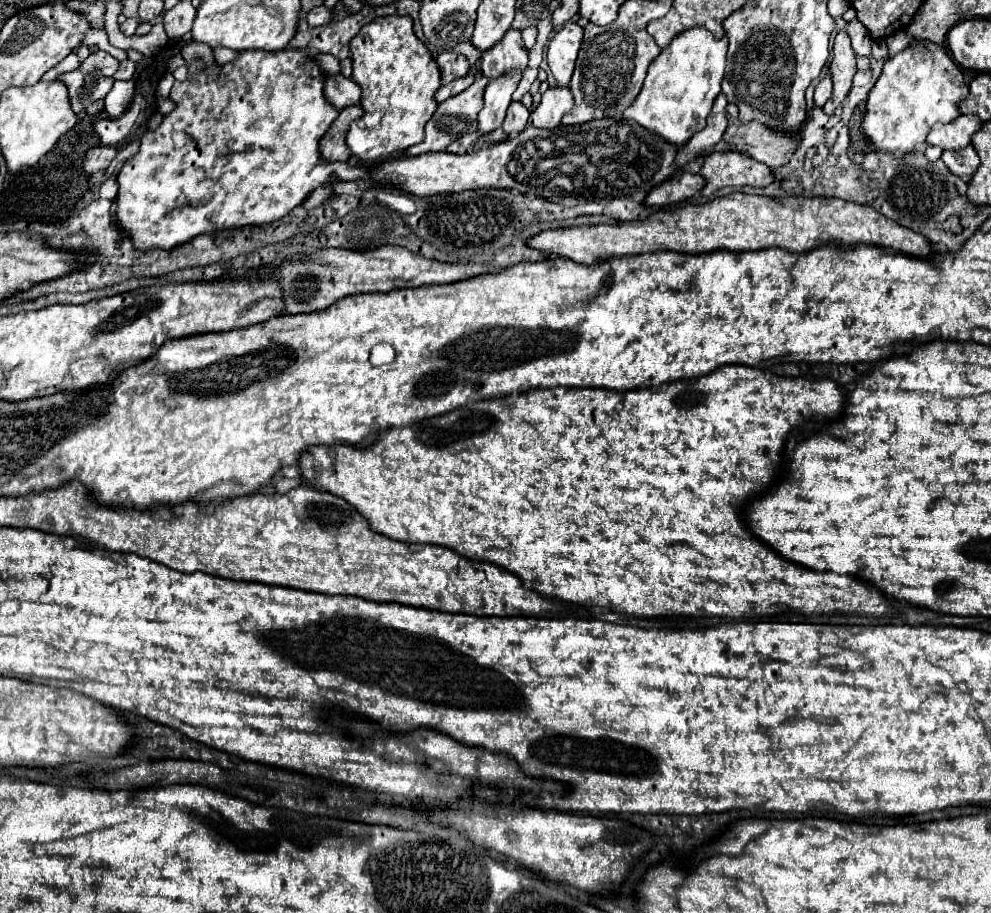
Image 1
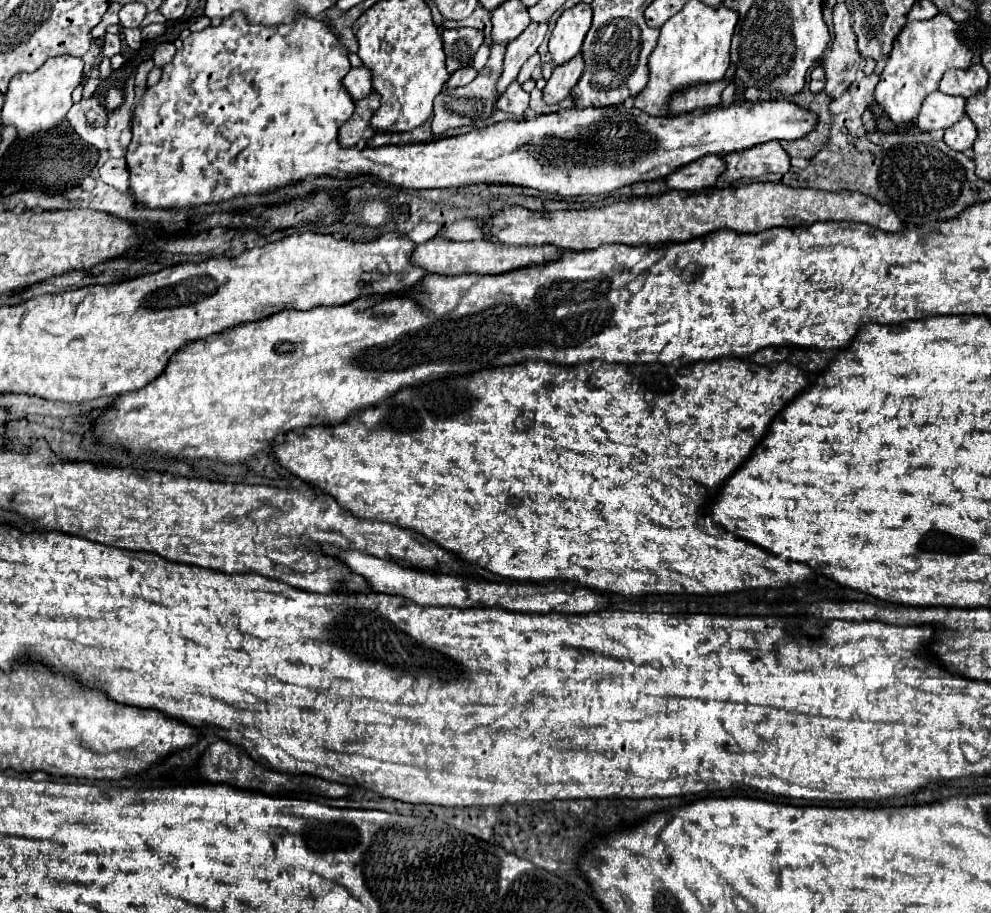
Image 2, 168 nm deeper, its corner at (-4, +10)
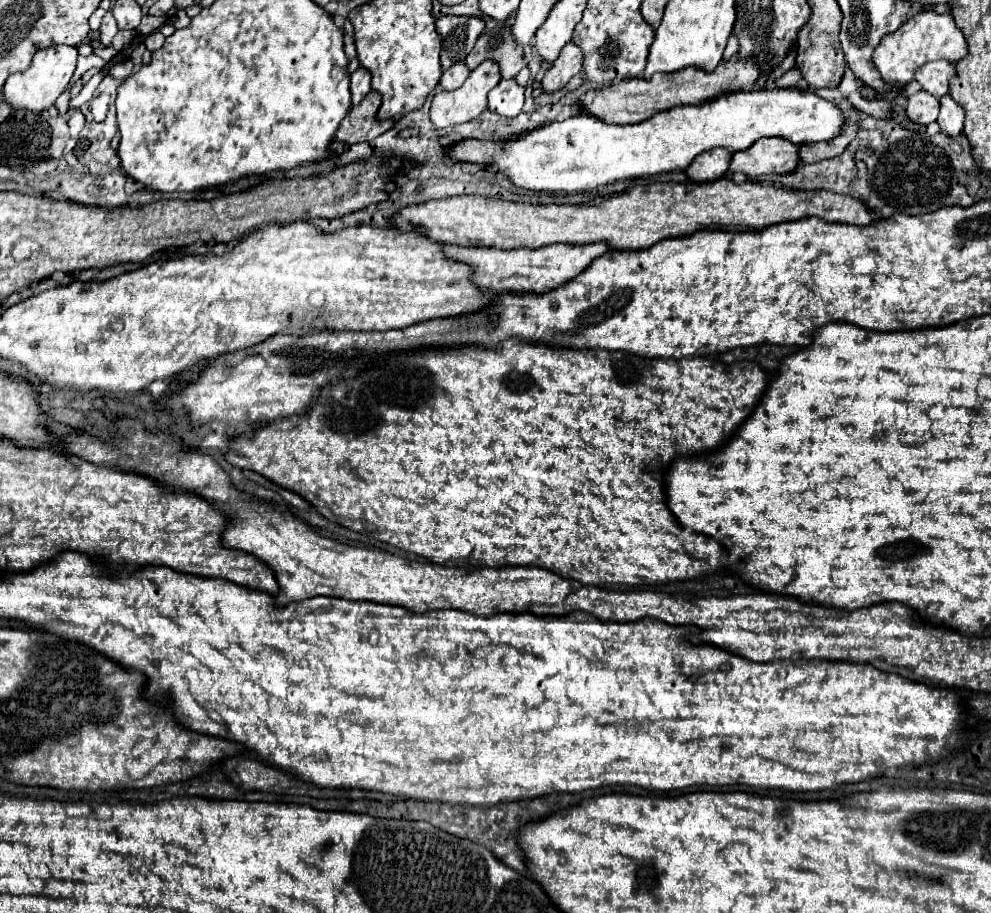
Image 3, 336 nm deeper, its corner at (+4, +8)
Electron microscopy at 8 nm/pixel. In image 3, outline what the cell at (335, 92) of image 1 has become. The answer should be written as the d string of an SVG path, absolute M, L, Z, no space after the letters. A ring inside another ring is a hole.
M358 68L350 74L350 92L352 92L352 104L360 104L362 98L370 92L370 72L366 68Z

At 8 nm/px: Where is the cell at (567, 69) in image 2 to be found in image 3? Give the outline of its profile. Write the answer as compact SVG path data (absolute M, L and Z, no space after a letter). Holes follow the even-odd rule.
M570 42L560 52L558 60L550 66L550 70L546 70L546 74L542 78L542 90L544 92L562 90L568 84L568 80L580 72L580 68L582 68L582 52L580 52L580 48L576 48L576 44Z

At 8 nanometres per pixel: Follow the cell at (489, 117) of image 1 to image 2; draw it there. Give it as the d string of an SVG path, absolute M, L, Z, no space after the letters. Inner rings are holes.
M530 22L528 28L524 30L524 34L520 34L520 38L512 40L508 50L506 50L506 56L504 56L504 72L498 80L498 94L504 94L504 90L508 88L510 82L516 80L518 76L518 70L522 68L522 64L532 56L536 54L538 46L542 44L544 36L546 36L546 30L548 30L548 24L538 24L538 22Z

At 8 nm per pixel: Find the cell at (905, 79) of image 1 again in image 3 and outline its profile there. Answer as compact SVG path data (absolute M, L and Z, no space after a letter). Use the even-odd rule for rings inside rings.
M922 10L910 16L896 32L886 34L880 46L874 52L874 64L882 74L882 80L890 86L908 86L914 80L918 68L932 60L948 60L958 62L966 56L966 40L956 26L950 12L936 12L936 10Z

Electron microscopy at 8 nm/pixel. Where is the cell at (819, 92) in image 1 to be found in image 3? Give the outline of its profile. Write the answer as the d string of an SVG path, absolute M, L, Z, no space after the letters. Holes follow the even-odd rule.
M792 68L788 70L782 78L776 80L776 86L778 88L796 88L796 90L808 90L808 82L802 78L800 70L798 68Z

